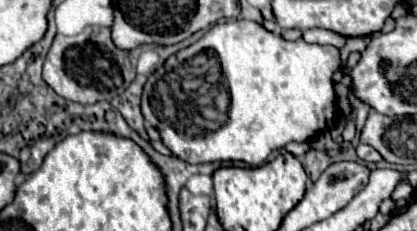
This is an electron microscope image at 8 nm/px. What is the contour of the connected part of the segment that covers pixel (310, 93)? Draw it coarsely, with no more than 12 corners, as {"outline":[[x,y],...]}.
{"outline":[[251,20],[179,50],[213,50],[225,120],[143,116],[189,164],[255,168],[337,122],[335,46]]}

